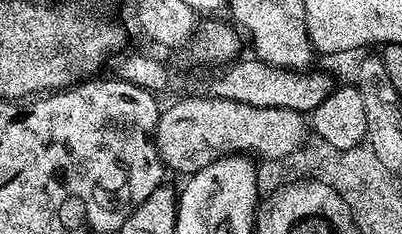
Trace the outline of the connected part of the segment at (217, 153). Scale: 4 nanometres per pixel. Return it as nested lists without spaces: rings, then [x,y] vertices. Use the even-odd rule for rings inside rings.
[[[194,96],[173,102],[159,114],[155,146],[170,172],[172,169],[175,173],[190,175],[209,167],[209,163],[217,159],[228,157],[230,153],[278,159],[293,155],[304,146],[305,117],[302,113],[288,109],[249,107],[249,103],[233,103],[233,99]]]

